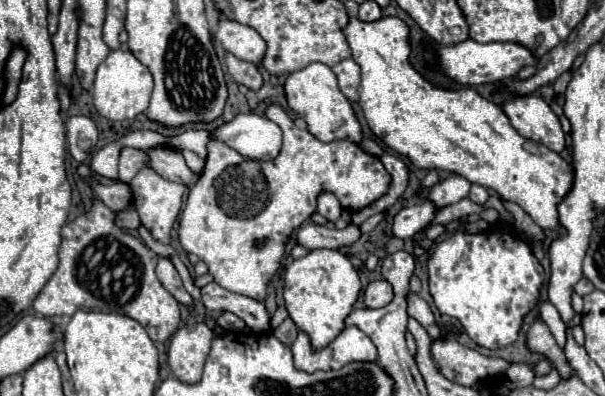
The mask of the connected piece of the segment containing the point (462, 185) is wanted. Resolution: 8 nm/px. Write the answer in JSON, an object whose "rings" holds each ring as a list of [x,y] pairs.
{"rings":[[[450,175],[448,179],[440,181],[430,189],[428,199],[432,201],[434,209],[442,209],[446,205],[458,203],[460,199],[468,197],[468,191],[470,191],[470,181],[466,181],[460,175]]]}

